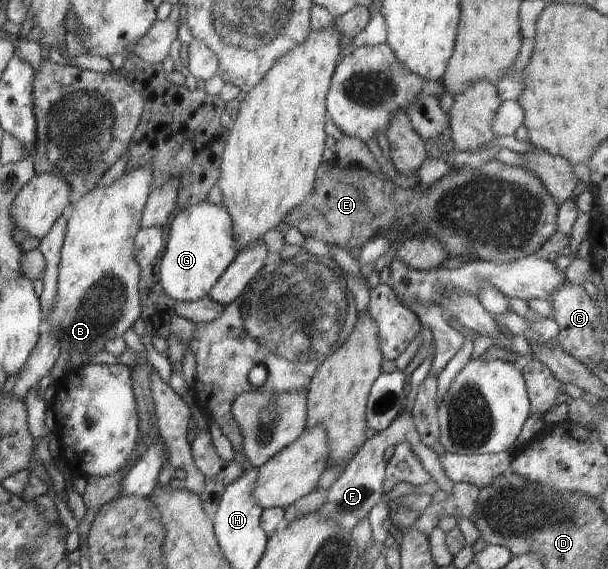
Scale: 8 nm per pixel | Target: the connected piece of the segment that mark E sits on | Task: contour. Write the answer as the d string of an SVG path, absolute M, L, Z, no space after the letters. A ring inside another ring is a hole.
M492 160L485 163L481 170L452 168L449 170L451 171L449 175L445 174L430 187L424 187L419 181L412 189L402 189L391 182L383 172L375 175L365 168L361 171L361 167L359 171L355 171L355 177L365 179L361 185L341 185L343 181L345 183L351 181L349 171L347 177L339 177L343 173L337 169L337 163L327 165L325 169L318 169L321 171L321 175L318 175L319 181L323 185L314 185L317 187L317 201L313 199L313 193L309 193L301 205L297 205L293 211L283 217L283 223L296 227L303 237L313 237L319 242L327 243L329 246L337 245L348 252L355 247L362 249L367 241L380 234L387 235L391 244L399 244L407 238L423 235L423 237L435 237L443 245L449 257L478 259L494 264L514 262L525 256L541 254L543 245L557 233L557 201L528 169ZM407 215L413 217L413 224L403 233L399 233L397 223Z

